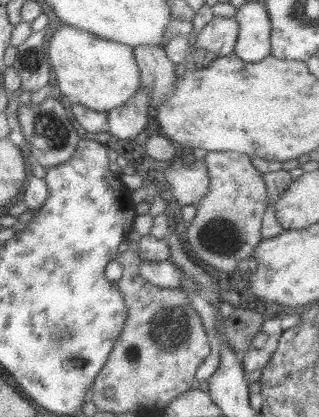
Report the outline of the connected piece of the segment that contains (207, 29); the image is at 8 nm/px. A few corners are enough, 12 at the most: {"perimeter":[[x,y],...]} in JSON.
{"perimeter":[[213,17],[194,34],[191,50],[234,53],[235,17]]}

